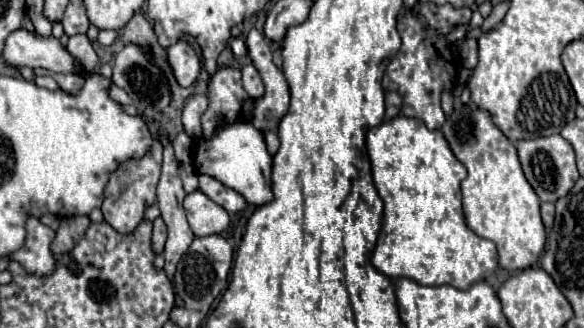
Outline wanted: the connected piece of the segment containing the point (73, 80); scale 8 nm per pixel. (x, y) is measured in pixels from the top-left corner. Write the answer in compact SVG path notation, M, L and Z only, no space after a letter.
M37 69L37 73L39 75L49 75L49 77L53 77L57 83L59 83L59 87L61 87L61 91L65 91L65 93L77 93L81 87L83 87L83 83L85 83L85 77L81 75L81 73L51 73L51 71L47 71L47 69Z

